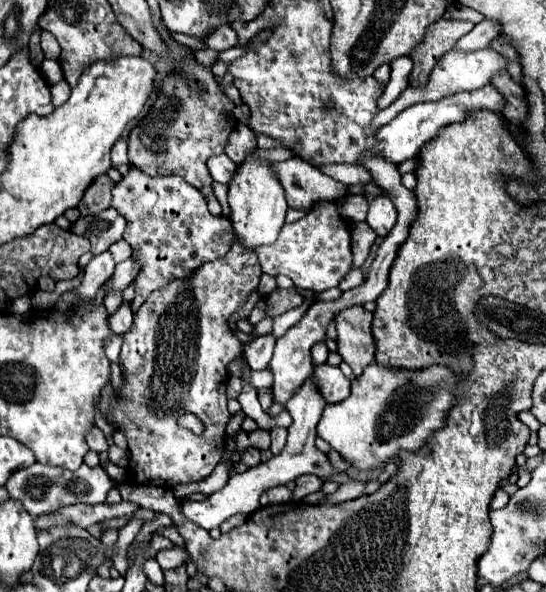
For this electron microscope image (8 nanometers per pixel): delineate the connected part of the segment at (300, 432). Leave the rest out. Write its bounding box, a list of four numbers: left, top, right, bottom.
[181,375,335,531]

